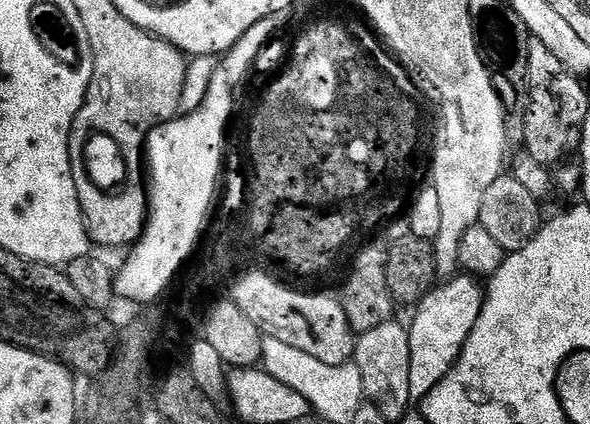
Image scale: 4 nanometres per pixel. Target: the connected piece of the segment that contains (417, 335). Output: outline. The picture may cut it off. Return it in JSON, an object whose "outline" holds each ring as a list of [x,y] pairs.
{"outline":[[[460,274],[444,285],[433,287],[415,309],[416,316],[408,326],[410,338],[410,396],[419,402],[449,373],[464,348],[483,304],[483,287],[479,281]]]}

